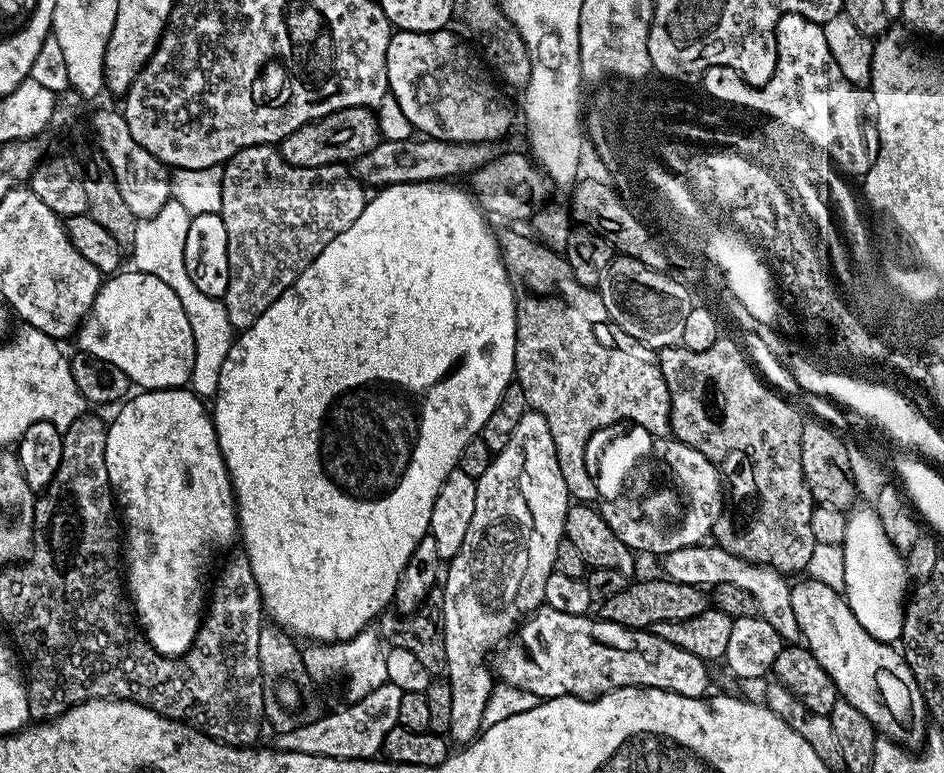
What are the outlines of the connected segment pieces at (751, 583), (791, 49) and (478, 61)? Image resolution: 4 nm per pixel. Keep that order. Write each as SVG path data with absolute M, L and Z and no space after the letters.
M708 542L667 553L662 558L662 564L664 564L663 575L679 584L699 584L701 586L733 584L734 586L742 586L742 590L746 590L746 594L753 596L758 615L766 622L770 622L770 626L774 626L778 630L782 639L786 642L796 642L801 639L798 618L794 618L794 606L790 602L792 584L789 581L784 581L787 580L785 573L776 572L764 564L755 564L753 560L738 558L726 549L713 546Z
M787 12L776 27L776 69L770 82L753 86L747 84L730 66L710 66L702 73L704 96L712 96L723 103L729 100L751 104L788 120L812 136L816 143L828 148L841 164L847 165L851 175L864 177L872 169L873 153L868 152L864 137L864 111L869 111L870 96L861 85L852 84L838 70L830 46L826 46L823 27L798 14Z
M452 30L393 31L386 50L389 93L402 109L428 108L428 124L436 128L435 139L492 144L512 128L512 108L500 93L501 85L490 75L485 61L473 52L460 44Z

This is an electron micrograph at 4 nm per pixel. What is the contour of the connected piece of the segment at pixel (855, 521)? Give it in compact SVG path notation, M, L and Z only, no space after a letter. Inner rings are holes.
M875 507L855 508L847 513L842 543L845 560L842 595L866 634L884 644L895 645L904 634L906 593L910 588L904 556L886 538Z

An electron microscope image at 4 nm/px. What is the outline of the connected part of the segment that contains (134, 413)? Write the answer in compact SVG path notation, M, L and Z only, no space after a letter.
M187 387L140 390L135 394L136 397L133 395L119 405L120 413L108 424L106 474L122 513L126 588L135 615L154 650L179 658L192 649L200 629L206 608L204 575L212 559L237 543L236 495L232 493L232 479L218 446L216 426L209 409L204 409L205 401Z

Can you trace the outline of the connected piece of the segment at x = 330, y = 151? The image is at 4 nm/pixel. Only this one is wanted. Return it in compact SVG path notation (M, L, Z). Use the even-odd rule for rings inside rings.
M347 108L324 116L321 120L311 120L306 126L298 126L278 145L280 157L290 166L317 168L327 164L348 164L366 155L380 144L382 137L375 111L370 108Z

